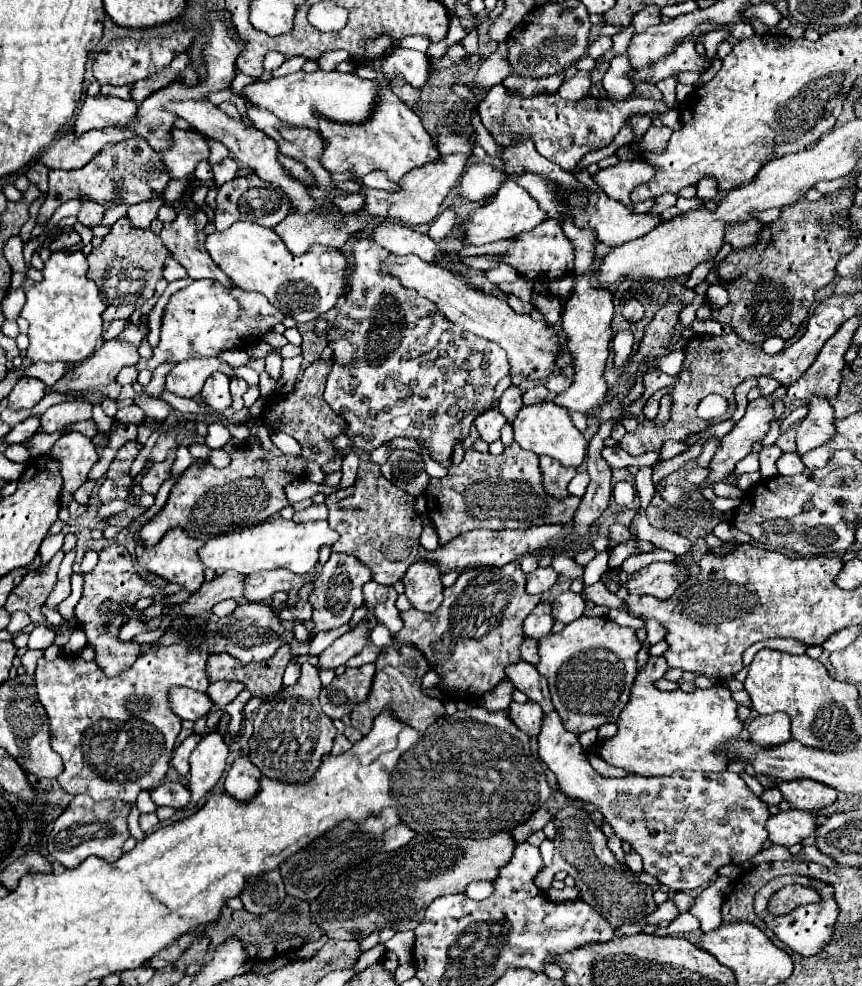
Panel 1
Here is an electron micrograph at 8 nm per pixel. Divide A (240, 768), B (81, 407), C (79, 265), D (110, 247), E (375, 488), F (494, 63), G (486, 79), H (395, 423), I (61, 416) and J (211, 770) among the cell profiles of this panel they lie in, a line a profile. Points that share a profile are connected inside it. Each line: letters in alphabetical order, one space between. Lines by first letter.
A
B I
C
D
E
F G
H
J

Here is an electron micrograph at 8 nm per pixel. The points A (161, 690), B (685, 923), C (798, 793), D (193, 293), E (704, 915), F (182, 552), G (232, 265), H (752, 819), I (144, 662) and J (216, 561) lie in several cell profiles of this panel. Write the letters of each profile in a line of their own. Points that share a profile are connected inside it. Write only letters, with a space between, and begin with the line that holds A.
A I
B
C
D
E
F
G
H
J

